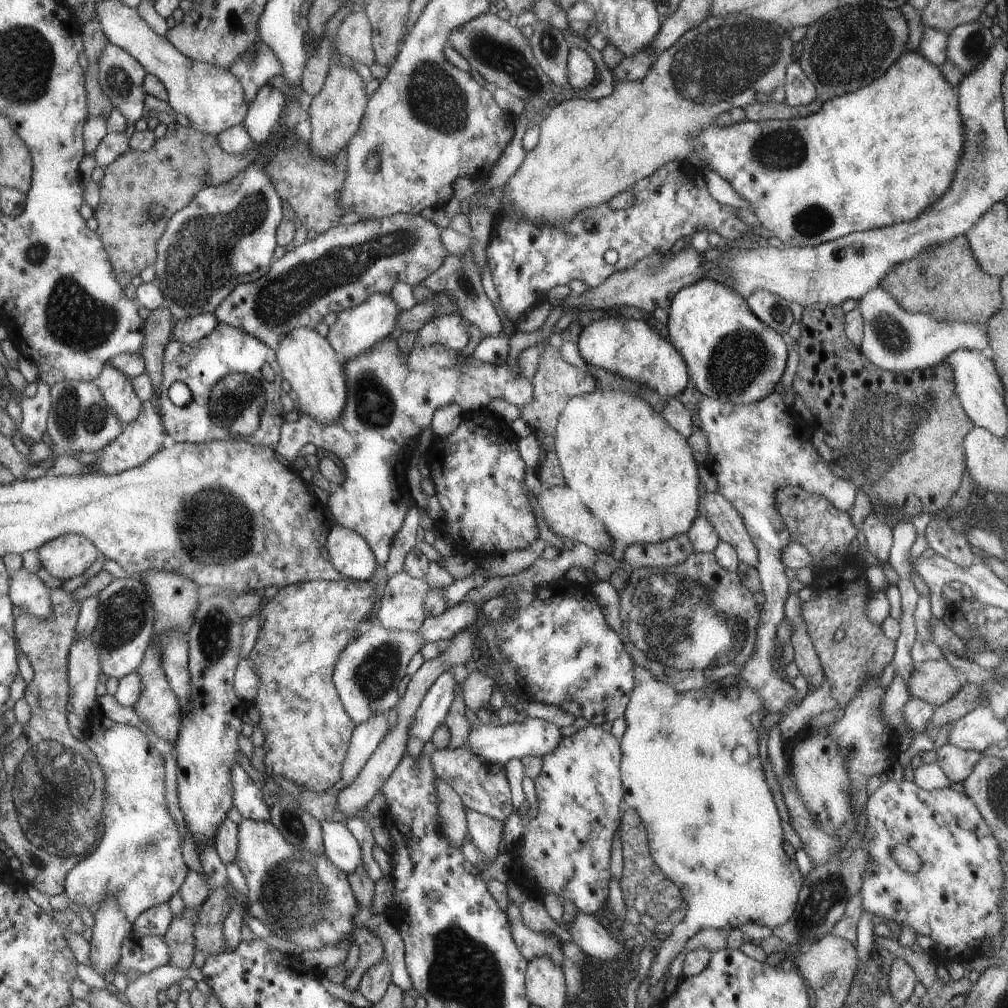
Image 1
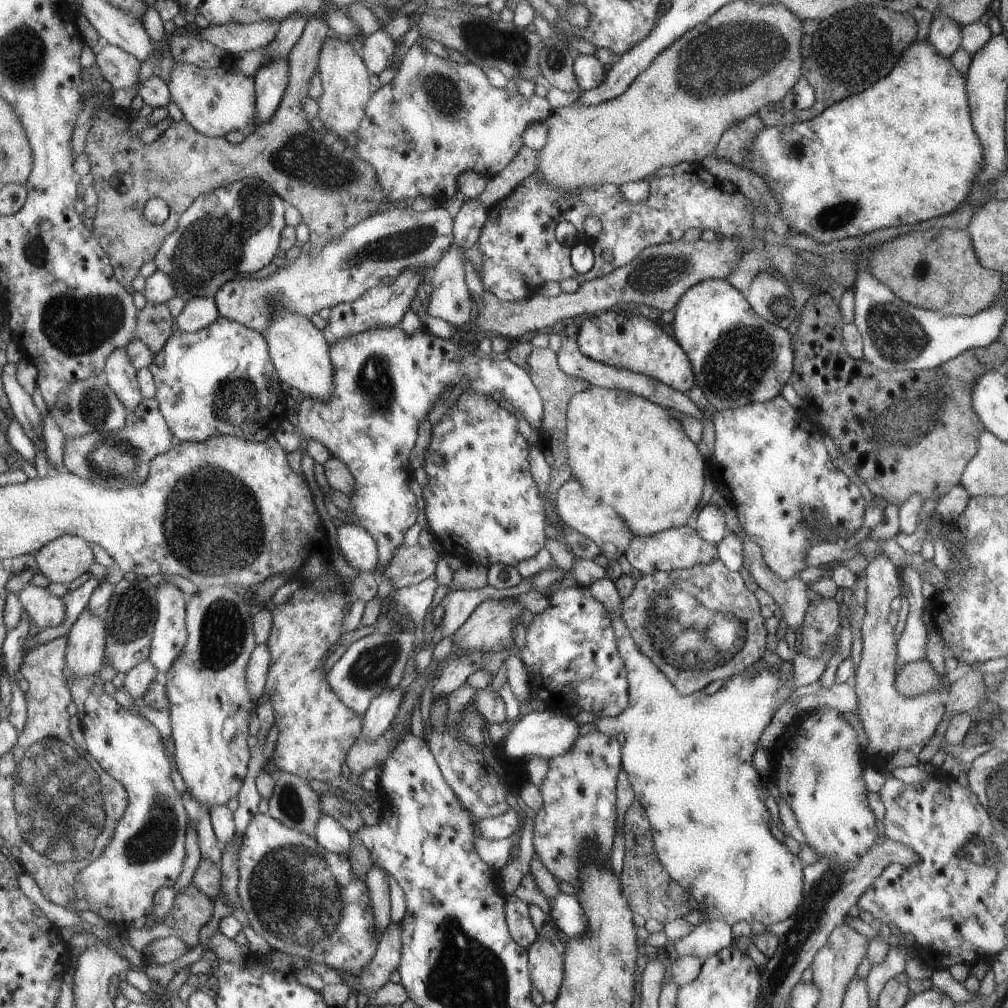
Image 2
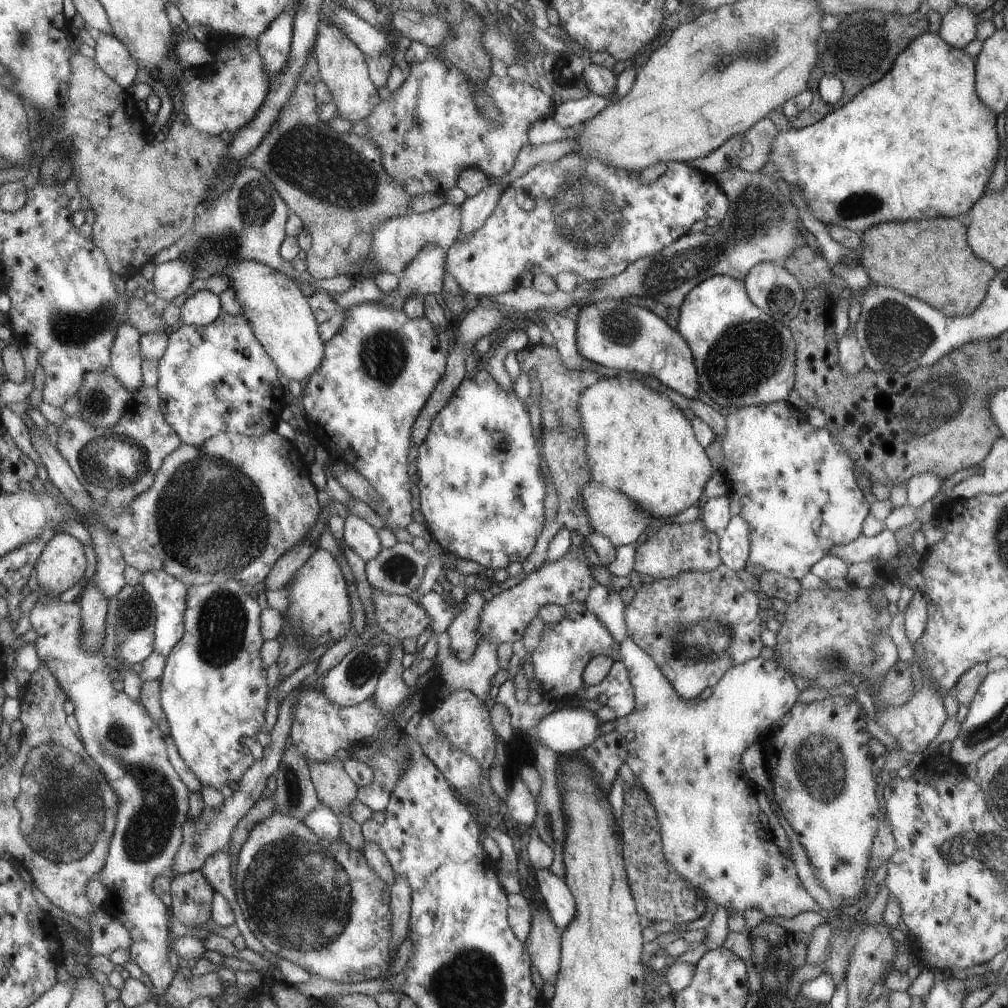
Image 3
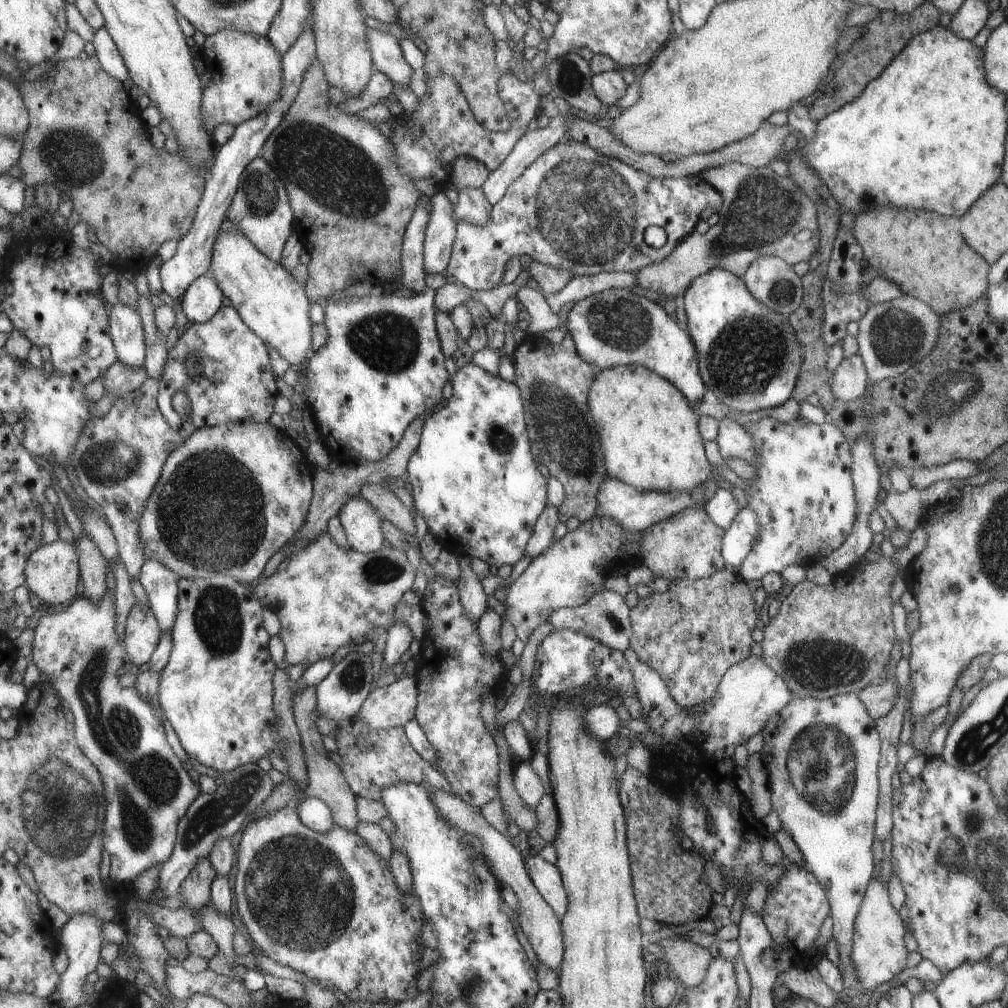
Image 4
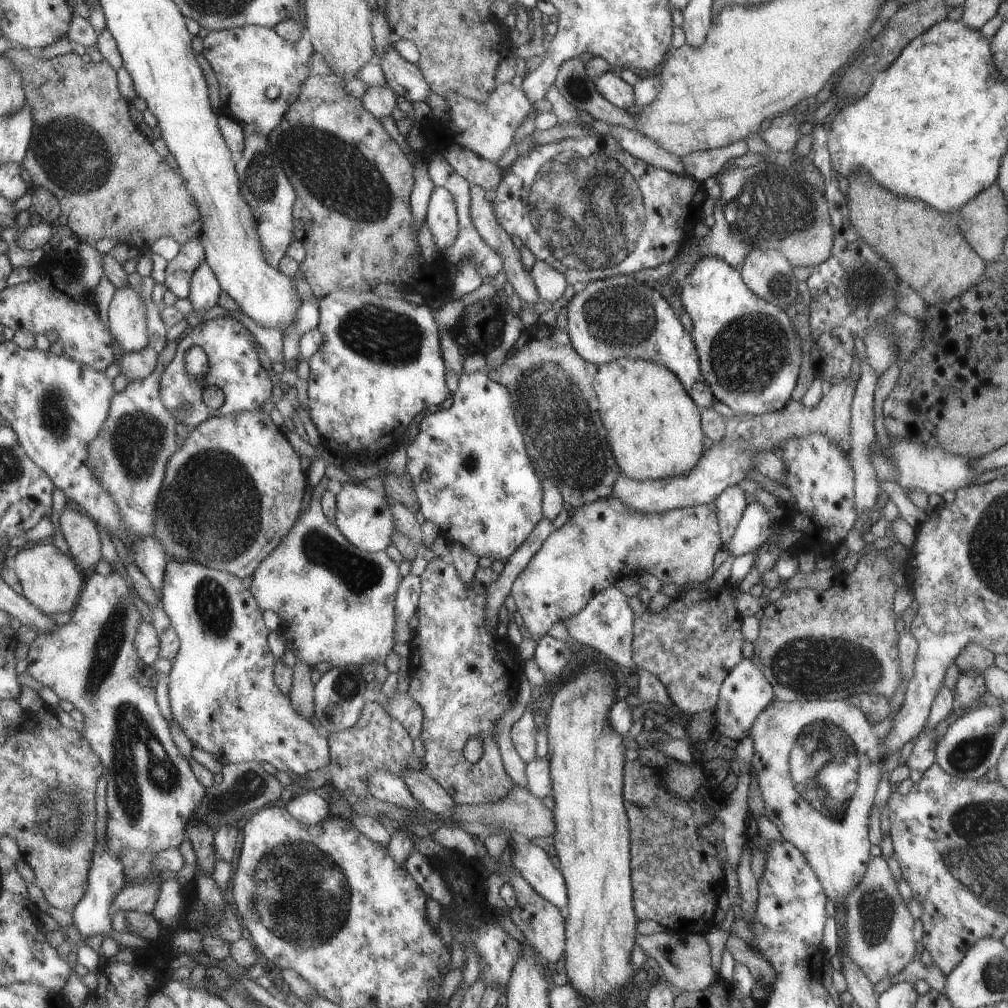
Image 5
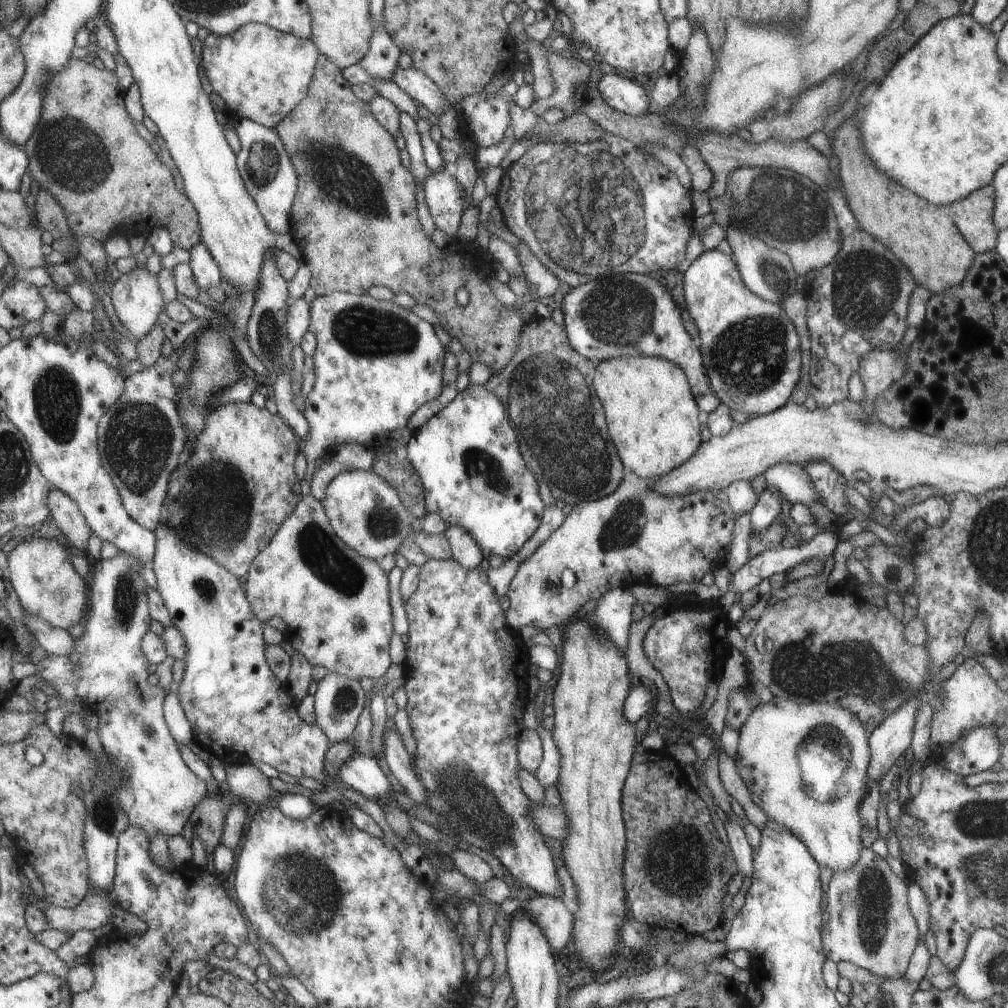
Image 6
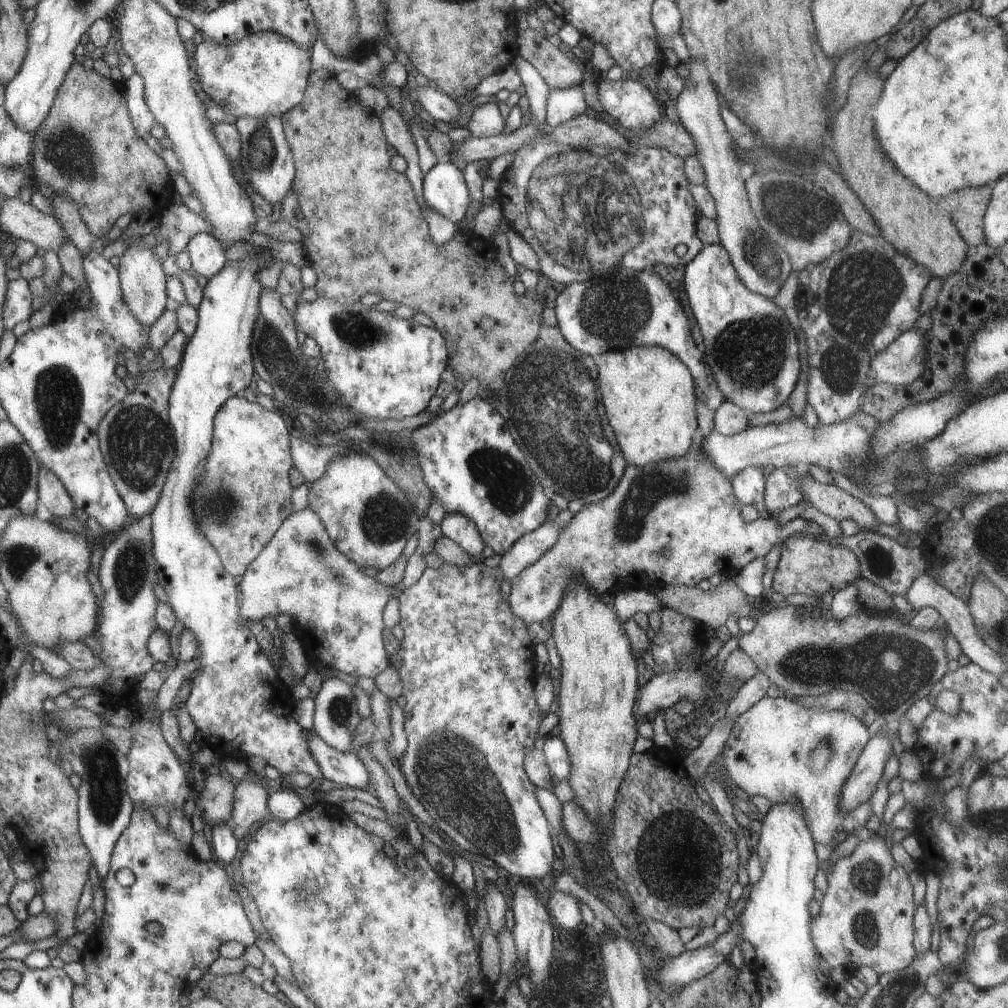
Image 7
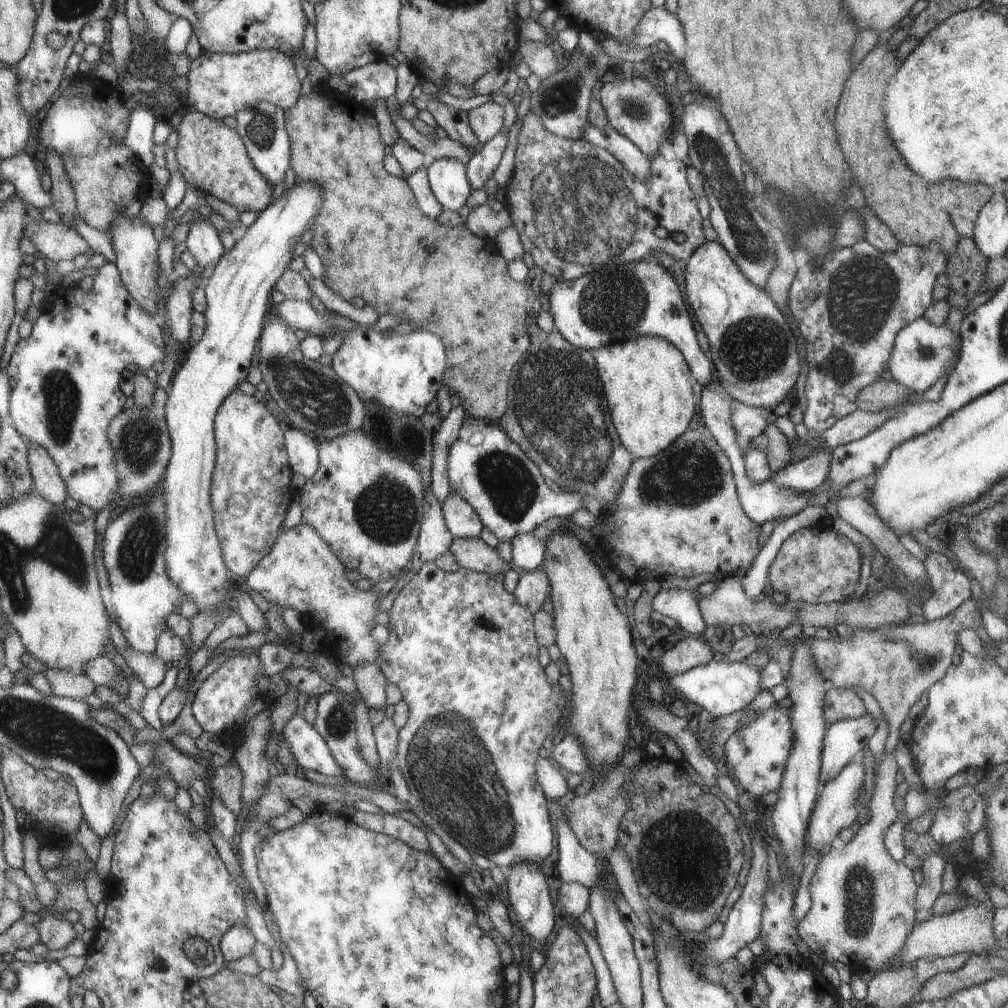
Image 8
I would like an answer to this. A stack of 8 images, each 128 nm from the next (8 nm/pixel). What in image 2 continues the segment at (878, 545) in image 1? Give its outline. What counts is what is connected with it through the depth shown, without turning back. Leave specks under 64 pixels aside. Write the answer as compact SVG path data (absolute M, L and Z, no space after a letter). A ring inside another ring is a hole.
M879 553L863 570L865 575L866 595L864 606L864 617L860 632L862 634L862 649L860 658L855 668L854 676L851 678L852 687L857 697L857 714L863 730L867 736L867 754L873 756L887 756L889 752L897 750L908 750L917 756L921 748L925 746L933 736L935 726L939 724L944 713L944 695L936 690L928 690L917 697L902 697L895 687L895 670L897 662L896 639L893 635L893 628L888 622L889 602L901 594L901 578L898 568L883 554Z

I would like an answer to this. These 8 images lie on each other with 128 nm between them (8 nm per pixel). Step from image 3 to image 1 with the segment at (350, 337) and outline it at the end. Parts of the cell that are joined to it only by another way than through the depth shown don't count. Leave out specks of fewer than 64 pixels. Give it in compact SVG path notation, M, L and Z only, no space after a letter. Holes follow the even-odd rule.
M383 337L357 356L343 361L347 400L338 419L332 423L318 423L309 415L299 413L295 421L282 422L281 436L274 450L285 460L293 461L299 448L311 442L317 449L327 450L332 457L336 456L343 463L344 479L329 494L325 504L327 512L337 525L357 531L365 538L375 554L377 566L384 566L391 538L401 528L403 518L411 506L411 498L405 486L405 468L409 464L411 452L415 452L416 438L420 436L422 429L430 426L433 411L452 402L457 403L463 413L468 413L485 407L493 398L501 398L516 407L525 406L532 401L532 381L513 372L508 363L481 363L477 368L471 368L471 358L472 356L463 357L457 351L437 343L424 347L414 344L404 353L396 345L395 339Z

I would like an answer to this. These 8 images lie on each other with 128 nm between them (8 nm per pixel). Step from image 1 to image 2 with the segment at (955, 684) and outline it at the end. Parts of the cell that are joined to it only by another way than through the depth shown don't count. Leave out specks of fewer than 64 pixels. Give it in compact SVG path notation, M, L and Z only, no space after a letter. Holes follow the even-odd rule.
M926 658L906 662L900 671L895 671L895 687L902 697L917 697L928 690L943 691L940 677Z

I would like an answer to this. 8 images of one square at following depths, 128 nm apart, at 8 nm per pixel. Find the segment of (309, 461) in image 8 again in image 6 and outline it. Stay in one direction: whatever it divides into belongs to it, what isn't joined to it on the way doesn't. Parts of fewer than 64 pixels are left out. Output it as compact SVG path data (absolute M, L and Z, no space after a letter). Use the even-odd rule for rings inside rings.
M345 443L326 448L317 459L318 468L315 469L310 482L310 495L321 502L325 494L325 487L338 473L349 469L372 470L373 451L369 446L355 443Z

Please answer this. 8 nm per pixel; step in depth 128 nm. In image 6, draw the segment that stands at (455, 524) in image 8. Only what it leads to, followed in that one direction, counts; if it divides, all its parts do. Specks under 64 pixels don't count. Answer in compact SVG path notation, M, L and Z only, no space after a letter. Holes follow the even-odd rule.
M449 525L442 535L449 541L451 558L465 569L472 569L483 559L476 540L462 527Z

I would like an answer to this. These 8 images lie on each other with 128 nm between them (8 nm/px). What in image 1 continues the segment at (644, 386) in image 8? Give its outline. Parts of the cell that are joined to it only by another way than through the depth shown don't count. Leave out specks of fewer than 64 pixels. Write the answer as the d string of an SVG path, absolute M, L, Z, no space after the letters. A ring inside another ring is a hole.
M596 388L590 393L583 393L572 396L567 400L565 406L561 409L560 415L556 420L554 434L554 449L557 455L557 460L562 468L562 474L566 485L571 487L577 494L580 495L581 502L596 516L602 520L606 531L615 540L616 545L622 542L625 545L633 543L656 543L666 541L676 534L686 533L697 514L697 488L699 488L699 476L697 476L697 468L695 462L691 458L691 450L685 442L685 437L671 427L671 424L661 418L647 401L641 397L633 395L629 392L618 391L613 389Z

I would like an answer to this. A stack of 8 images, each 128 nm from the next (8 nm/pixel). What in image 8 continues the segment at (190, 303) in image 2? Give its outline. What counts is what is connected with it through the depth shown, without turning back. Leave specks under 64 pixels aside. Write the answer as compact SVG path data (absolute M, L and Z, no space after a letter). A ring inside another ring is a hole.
M193 213L191 227L187 232L185 250L195 258L199 269L210 269L223 256L224 248L218 232L205 216Z

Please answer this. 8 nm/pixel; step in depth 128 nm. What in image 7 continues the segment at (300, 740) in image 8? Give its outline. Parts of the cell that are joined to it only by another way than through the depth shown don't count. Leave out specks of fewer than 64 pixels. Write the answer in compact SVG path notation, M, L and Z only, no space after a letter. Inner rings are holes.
M312 730L309 731L309 752L321 768L326 785L359 790L368 786L367 768L356 753L340 752L327 746Z

